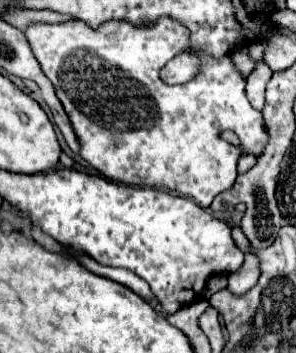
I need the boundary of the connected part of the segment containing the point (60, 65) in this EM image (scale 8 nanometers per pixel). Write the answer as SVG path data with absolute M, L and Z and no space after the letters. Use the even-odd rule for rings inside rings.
M160 18L154 26L140 28L128 22L106 22L92 30L80 20L68 20L64 24L30 24L26 30L34 56L70 116L80 140L80 156L112 182L176 192L184 198L192 198L206 210L216 194L232 188L236 182L238 158L242 154L260 156L260 152L264 152L268 128L264 128L262 112L250 106L244 92L246 82L234 68L230 56L222 60L206 56L202 60L202 72L186 84L170 86L160 80L160 70L166 62L180 52L188 52L189 36L189 30L170 18ZM222 130L232 130L240 146L220 140L218 134Z

